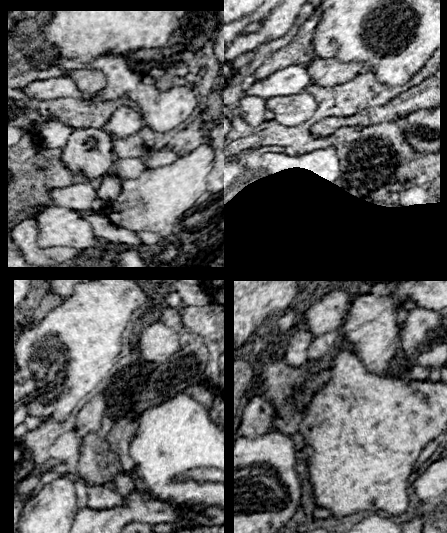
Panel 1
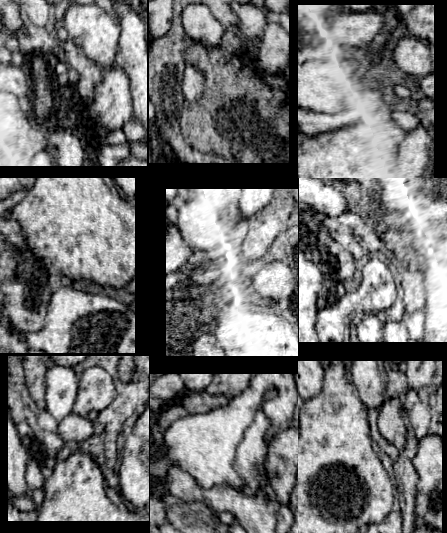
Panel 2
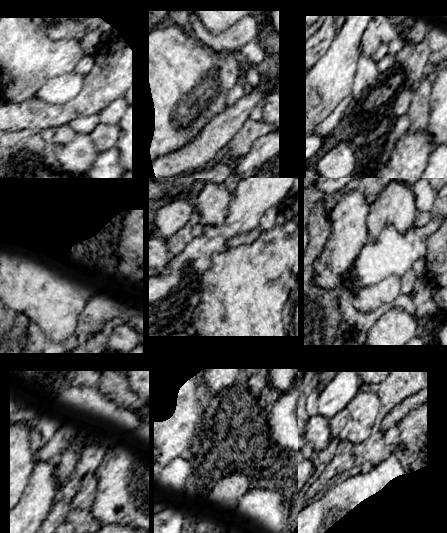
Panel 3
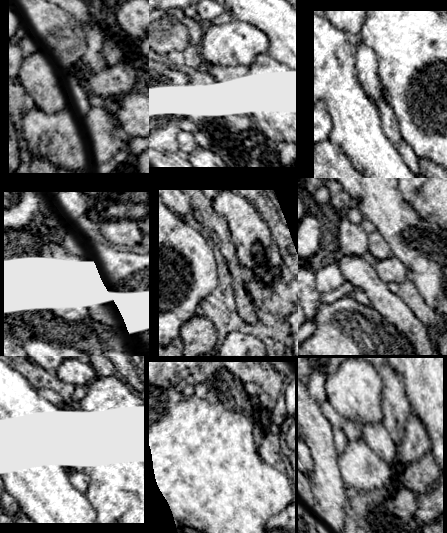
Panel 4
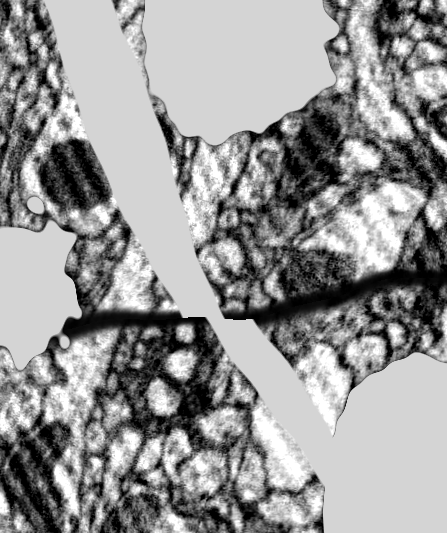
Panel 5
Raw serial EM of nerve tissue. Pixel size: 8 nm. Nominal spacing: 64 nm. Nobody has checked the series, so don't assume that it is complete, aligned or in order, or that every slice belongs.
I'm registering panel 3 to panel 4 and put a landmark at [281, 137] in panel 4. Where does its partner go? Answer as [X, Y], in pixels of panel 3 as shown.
[396, 153]

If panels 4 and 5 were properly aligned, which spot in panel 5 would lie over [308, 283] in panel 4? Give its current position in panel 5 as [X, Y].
[171, 452]

